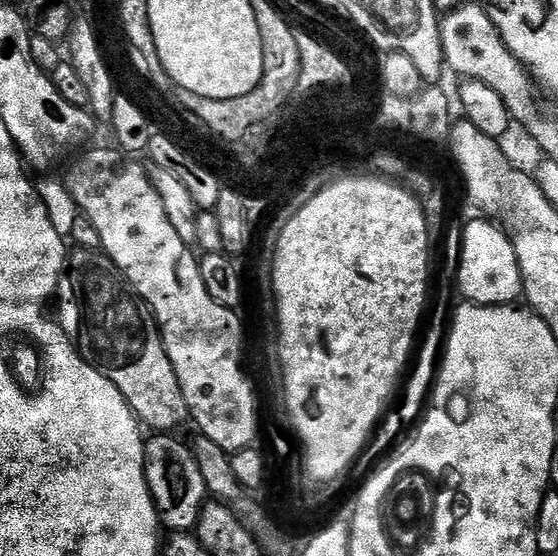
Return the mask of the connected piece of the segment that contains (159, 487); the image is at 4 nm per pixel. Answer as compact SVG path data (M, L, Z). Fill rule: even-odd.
M177 435L150 436L145 442L145 474L162 526L173 533L196 530L197 516L207 503L207 490L194 450L190 446L188 449Z

